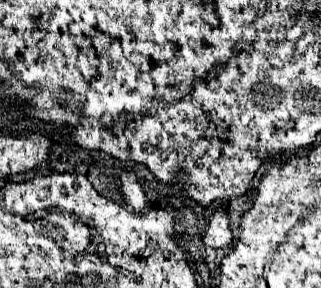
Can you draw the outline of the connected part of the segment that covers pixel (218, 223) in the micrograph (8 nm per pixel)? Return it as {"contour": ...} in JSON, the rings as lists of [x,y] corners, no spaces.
{"contour":[[[220,206],[214,216],[210,218],[210,226],[204,234],[204,244],[212,248],[224,248],[232,242],[232,230],[230,230],[230,220],[226,214],[226,208]]]}

